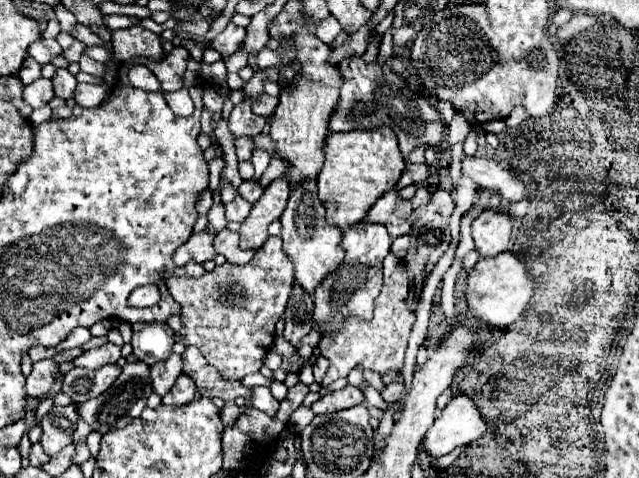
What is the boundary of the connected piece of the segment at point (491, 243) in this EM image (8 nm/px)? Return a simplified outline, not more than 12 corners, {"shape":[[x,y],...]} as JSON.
{"shape":[[485,208],[471,224],[481,258],[509,248],[513,220]]}

